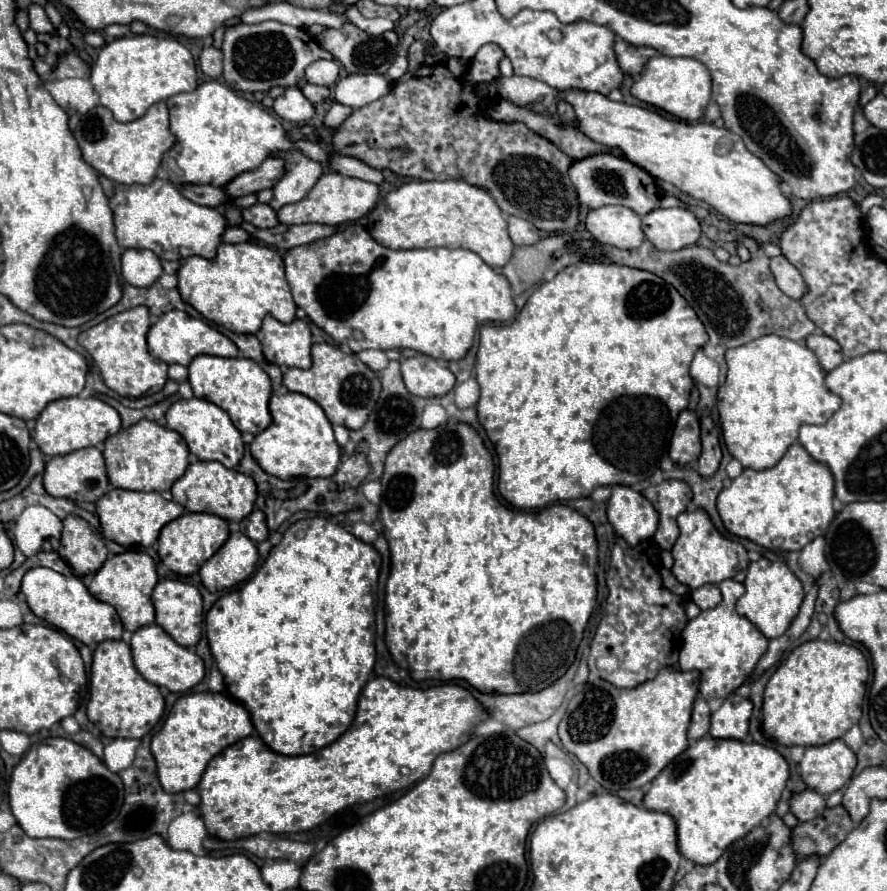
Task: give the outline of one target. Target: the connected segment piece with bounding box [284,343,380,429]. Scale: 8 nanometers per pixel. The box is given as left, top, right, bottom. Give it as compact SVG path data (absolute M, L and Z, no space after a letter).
M316 343L312 347L312 367L310 369L288 369L284 373L284 385L288 391L308 395L326 413L330 423L344 425L348 429L360 429L380 395L380 381L376 373L364 365L354 353L344 353L336 345Z

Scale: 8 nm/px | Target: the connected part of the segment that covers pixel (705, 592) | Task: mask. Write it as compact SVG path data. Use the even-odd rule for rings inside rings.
M702 585L690 593L690 599L700 609L714 609L720 603L722 595L720 595L720 589L716 585Z

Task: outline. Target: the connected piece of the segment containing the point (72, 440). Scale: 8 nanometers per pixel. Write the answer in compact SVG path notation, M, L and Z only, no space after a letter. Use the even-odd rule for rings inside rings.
M66 397L48 403L46 409L40 413L40 417L36 419L34 441L38 443L44 455L56 457L56 455L66 455L84 447L98 445L118 431L120 431L120 415L108 403L96 397L88 397L88 399Z

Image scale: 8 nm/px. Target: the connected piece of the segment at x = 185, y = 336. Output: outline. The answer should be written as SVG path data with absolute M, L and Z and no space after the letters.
M168 311L160 317L158 323L154 323L148 331L148 349L150 353L172 365L172 363L180 363L180 365L190 365L190 361L196 355L218 355L218 357L236 357L240 351L238 347L226 337L222 335L218 329L214 329L212 325L204 323L202 319L194 319L184 311Z

